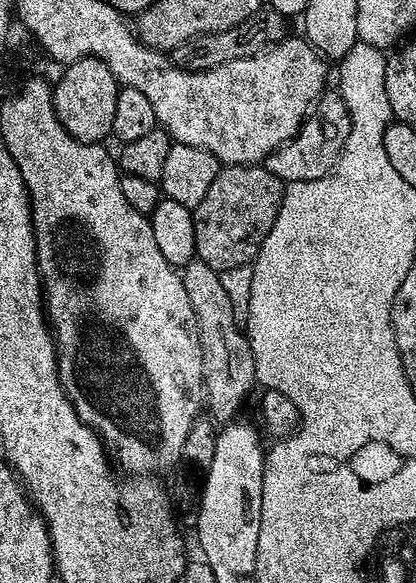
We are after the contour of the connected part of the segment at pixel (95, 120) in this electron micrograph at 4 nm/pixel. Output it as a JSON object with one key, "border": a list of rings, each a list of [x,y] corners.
{"border":[[[80,58],[68,63],[58,80],[52,87],[55,112],[59,116],[59,124],[75,136],[80,142],[104,143],[113,132],[115,124],[115,100],[119,83],[116,76],[107,68],[107,64],[98,58]]]}

